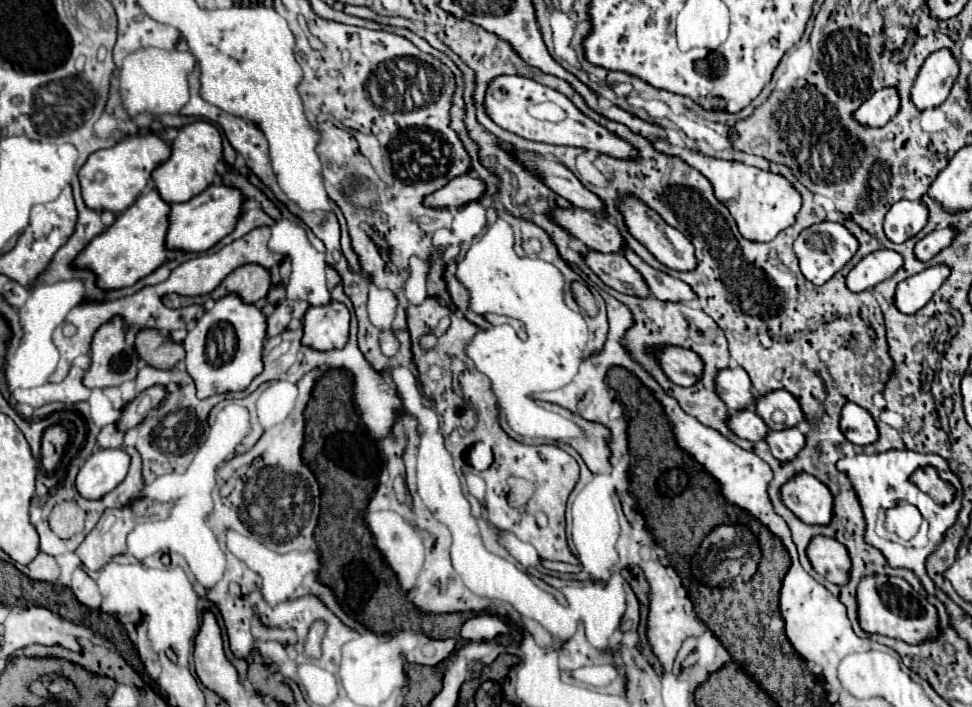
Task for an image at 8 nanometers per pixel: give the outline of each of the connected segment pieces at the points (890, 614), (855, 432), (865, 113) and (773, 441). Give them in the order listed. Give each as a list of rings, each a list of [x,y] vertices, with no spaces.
[[[875,575],[861,579],[857,587],[859,601],[859,623],[867,633],[879,633],[885,637],[901,639],[911,645],[921,645],[927,637],[939,637],[939,617],[937,609],[921,597],[905,579]]]
[[[847,403],[841,411],[841,423],[839,423],[843,435],[855,443],[855,445],[869,445],[879,439],[877,421],[873,415],[863,409],[857,403]]]
[[[883,87],[855,111],[855,119],[863,125],[883,127],[897,113],[899,113],[899,91],[895,87]]]
[[[783,429],[783,431],[769,431],[767,439],[765,439],[771,447],[771,453],[775,459],[779,461],[793,461],[799,451],[805,447],[805,435],[797,429]]]

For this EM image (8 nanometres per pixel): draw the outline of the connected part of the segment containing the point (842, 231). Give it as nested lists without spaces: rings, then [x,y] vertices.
[[[823,221],[819,225],[811,225],[803,229],[793,245],[793,251],[799,259],[801,273],[815,285],[827,283],[839,269],[845,267],[845,263],[855,255],[857,249],[859,249],[857,237],[845,225],[831,223],[831,221]]]

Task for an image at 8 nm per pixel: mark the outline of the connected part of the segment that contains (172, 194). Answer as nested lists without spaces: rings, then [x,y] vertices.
[[[195,121],[179,129],[179,135],[171,143],[171,157],[153,171],[153,179],[159,195],[167,203],[189,201],[207,189],[217,177],[217,163],[221,159],[221,133],[209,121]]]

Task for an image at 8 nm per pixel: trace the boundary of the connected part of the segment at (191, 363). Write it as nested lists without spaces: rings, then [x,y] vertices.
[[[231,293],[215,301],[211,311],[205,311],[195,327],[187,333],[183,347],[187,351],[187,373],[197,385],[197,397],[207,399],[217,393],[245,391],[249,383],[263,371],[263,345],[267,337],[267,315],[253,303],[245,303]]]

